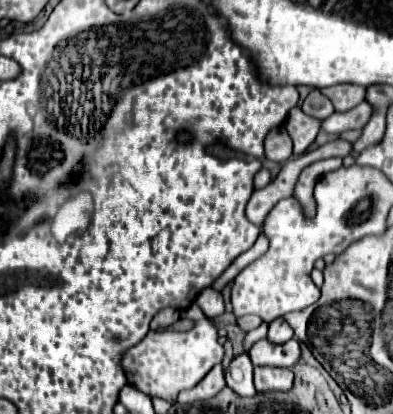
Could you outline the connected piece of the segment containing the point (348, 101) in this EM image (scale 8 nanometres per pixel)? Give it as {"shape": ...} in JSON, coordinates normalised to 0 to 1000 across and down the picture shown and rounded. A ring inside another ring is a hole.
{"shape":[[[855,203],[840,213],[819,213],[819,227],[845,242],[860,271],[880,271],[931,242],[931,213],[906,203]]]}

